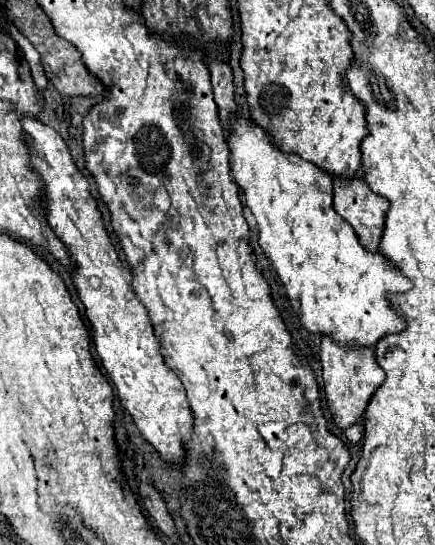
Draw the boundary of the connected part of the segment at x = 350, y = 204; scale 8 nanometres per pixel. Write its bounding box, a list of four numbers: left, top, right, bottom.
[333,177,389,251]

